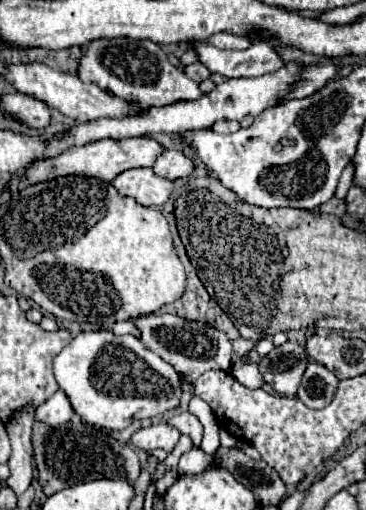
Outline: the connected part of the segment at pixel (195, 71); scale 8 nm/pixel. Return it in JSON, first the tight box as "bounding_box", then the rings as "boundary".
{"bounding_box":[185,62,209,82],"boundary":[[[193,62],[193,64],[189,64],[189,66],[185,66],[185,76],[187,78],[191,78],[191,80],[195,80],[195,82],[201,82],[201,80],[205,80],[205,78],[209,78],[209,70],[201,64],[201,62]]]}

